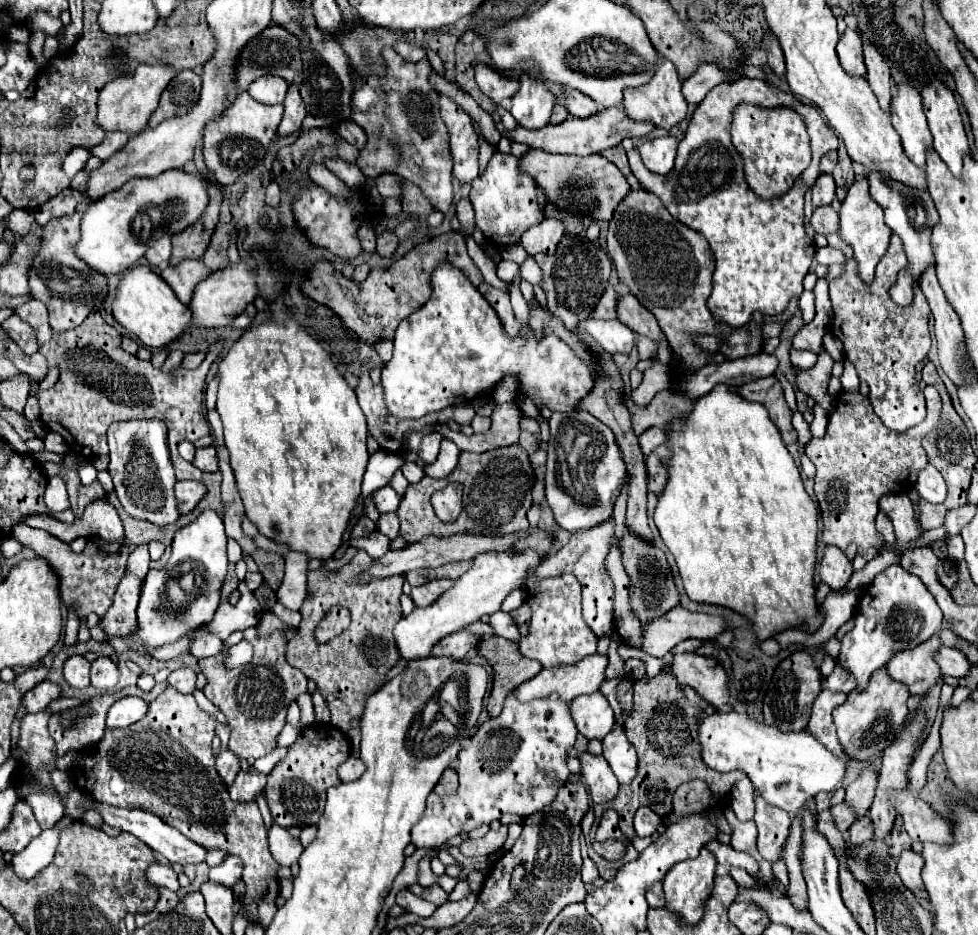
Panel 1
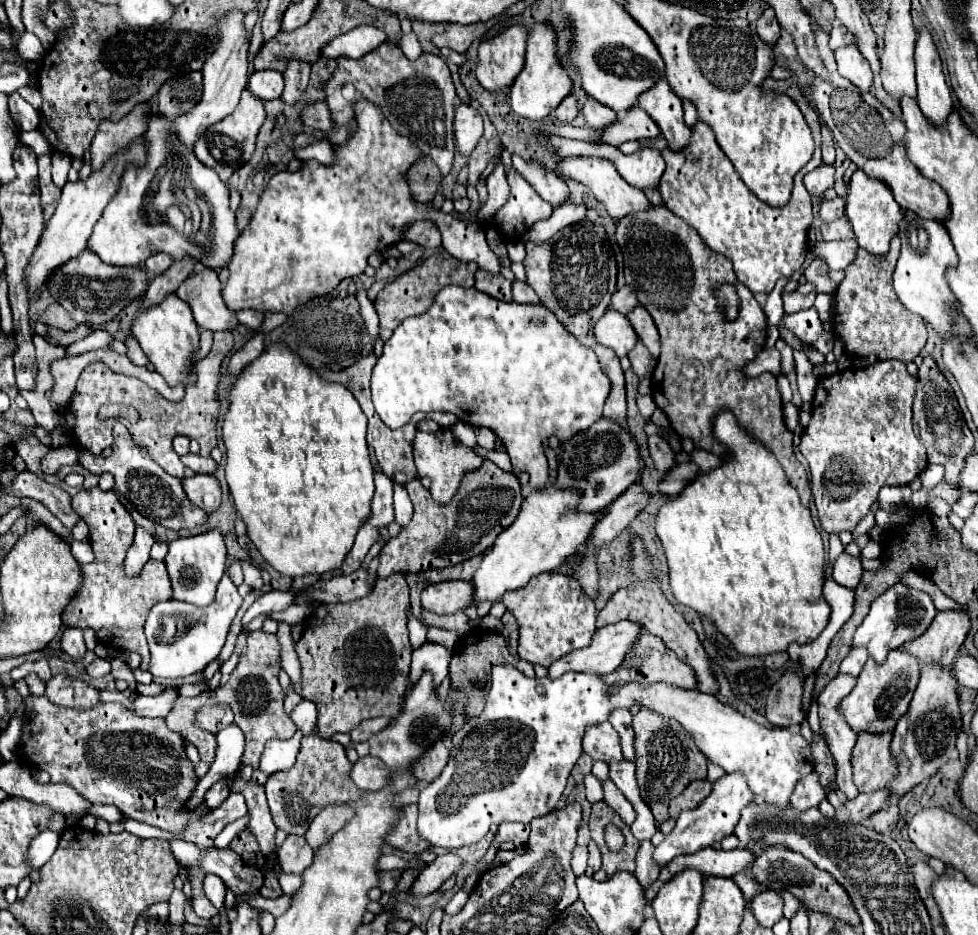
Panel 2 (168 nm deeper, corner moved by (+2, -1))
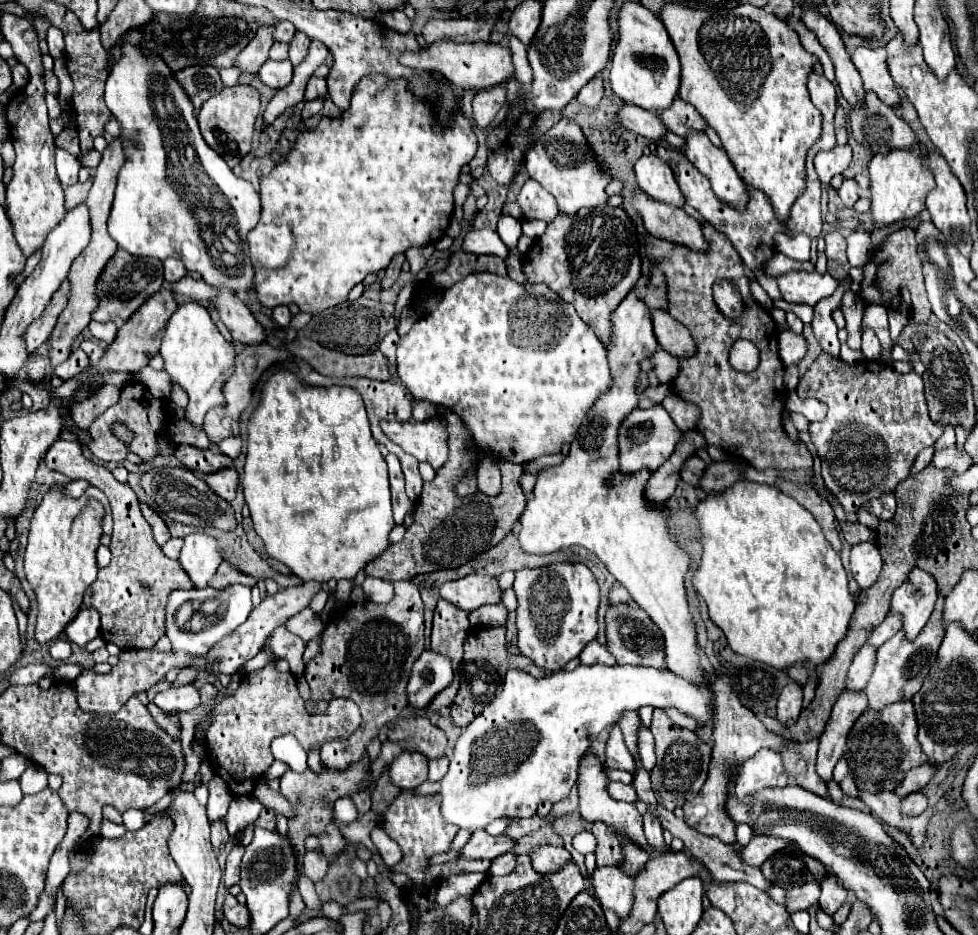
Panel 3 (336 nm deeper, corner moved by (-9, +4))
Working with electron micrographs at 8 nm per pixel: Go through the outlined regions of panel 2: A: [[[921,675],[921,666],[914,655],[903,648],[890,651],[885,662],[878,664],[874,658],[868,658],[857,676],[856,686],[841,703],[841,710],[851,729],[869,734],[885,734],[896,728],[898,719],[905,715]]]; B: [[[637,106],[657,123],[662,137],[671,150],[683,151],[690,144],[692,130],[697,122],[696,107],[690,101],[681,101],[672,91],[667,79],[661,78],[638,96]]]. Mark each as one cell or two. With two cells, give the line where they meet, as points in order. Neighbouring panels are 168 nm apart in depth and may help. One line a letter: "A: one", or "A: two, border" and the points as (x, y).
A: one
B: two, border (683, 102), (682, 118), (690, 128)

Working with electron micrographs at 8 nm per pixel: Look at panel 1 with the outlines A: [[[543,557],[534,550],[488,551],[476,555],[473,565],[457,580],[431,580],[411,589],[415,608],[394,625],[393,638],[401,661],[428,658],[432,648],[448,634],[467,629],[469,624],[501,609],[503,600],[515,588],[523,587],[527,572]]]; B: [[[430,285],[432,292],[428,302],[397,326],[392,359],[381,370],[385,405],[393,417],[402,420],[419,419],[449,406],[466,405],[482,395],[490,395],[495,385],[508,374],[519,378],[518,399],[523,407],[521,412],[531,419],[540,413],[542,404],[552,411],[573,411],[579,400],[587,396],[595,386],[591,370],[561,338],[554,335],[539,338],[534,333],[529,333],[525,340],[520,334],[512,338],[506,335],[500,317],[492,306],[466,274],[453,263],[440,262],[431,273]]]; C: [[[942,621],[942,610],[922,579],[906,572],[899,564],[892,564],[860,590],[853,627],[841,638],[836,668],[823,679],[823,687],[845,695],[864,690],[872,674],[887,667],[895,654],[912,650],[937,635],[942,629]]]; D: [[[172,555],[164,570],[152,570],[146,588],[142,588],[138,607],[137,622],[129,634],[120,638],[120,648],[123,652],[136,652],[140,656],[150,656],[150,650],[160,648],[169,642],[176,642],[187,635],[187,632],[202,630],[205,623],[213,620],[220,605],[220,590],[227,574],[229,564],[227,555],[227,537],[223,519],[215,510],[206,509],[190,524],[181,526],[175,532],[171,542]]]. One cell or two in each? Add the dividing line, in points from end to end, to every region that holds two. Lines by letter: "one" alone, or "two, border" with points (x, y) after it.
A: two, border (455, 580), (432, 603), (424, 606), (415, 606)
B: one
C: two, border (836, 665), (845, 669), (854, 679), (855, 690)
D: one

